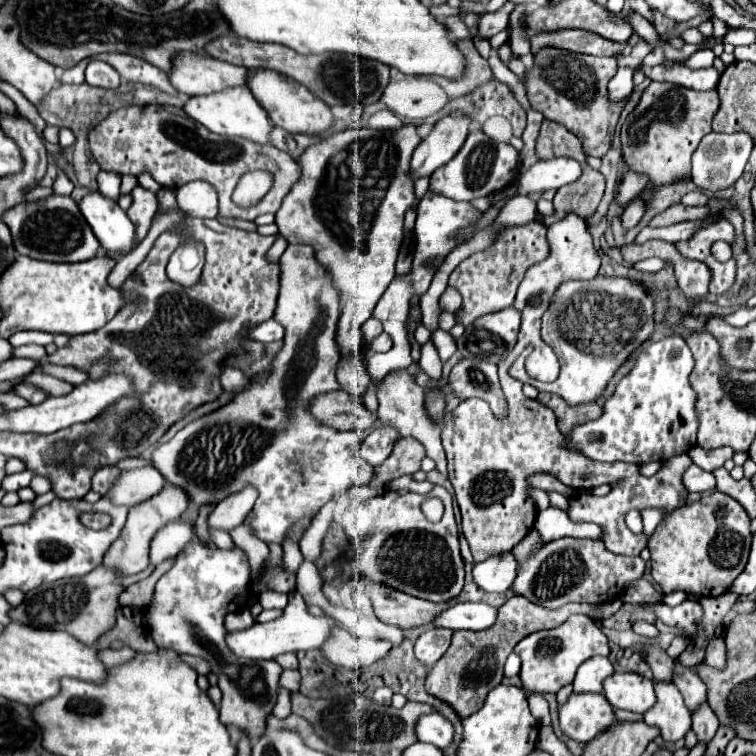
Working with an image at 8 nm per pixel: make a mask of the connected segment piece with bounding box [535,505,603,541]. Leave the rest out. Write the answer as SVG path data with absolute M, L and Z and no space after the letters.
M547 507L545 511L539 511L535 529L541 533L543 541L559 539L559 537L585 537L585 539L601 539L603 527L597 523L583 523L575 525L567 517L567 513L559 507Z

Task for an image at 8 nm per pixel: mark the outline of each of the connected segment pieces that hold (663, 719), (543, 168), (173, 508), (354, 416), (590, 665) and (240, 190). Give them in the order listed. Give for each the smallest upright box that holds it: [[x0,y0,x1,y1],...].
[[645,683,691,741],[519,157,581,195],[103,485,189,577],[311,391,377,435],[573,657,613,693],[233,171,271,205]]

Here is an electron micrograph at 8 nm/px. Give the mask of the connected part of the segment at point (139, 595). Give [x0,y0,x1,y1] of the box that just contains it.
[119,559,173,608]

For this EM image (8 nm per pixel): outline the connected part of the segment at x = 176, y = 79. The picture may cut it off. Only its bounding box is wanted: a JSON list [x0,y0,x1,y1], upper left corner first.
[169,57,247,97]

